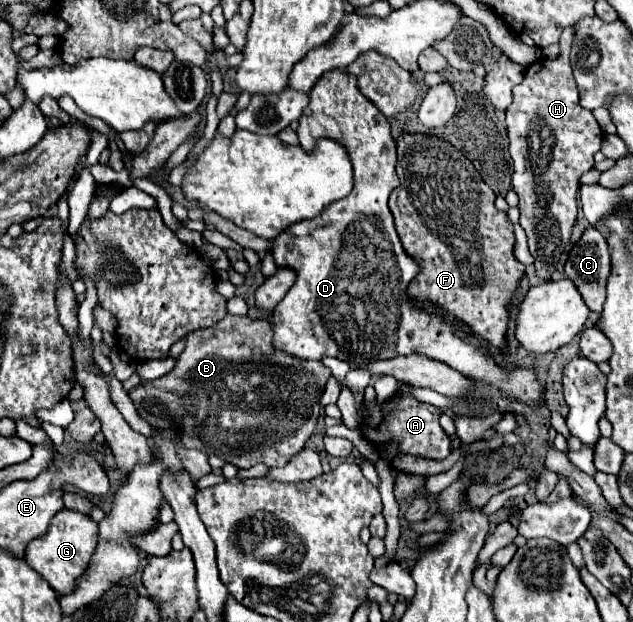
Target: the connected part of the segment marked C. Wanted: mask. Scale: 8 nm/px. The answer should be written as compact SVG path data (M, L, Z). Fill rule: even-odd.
M588 228L568 254L566 276L576 284L586 306L598 318L602 314L610 270L612 262L610 250L606 248L606 238L596 228Z

